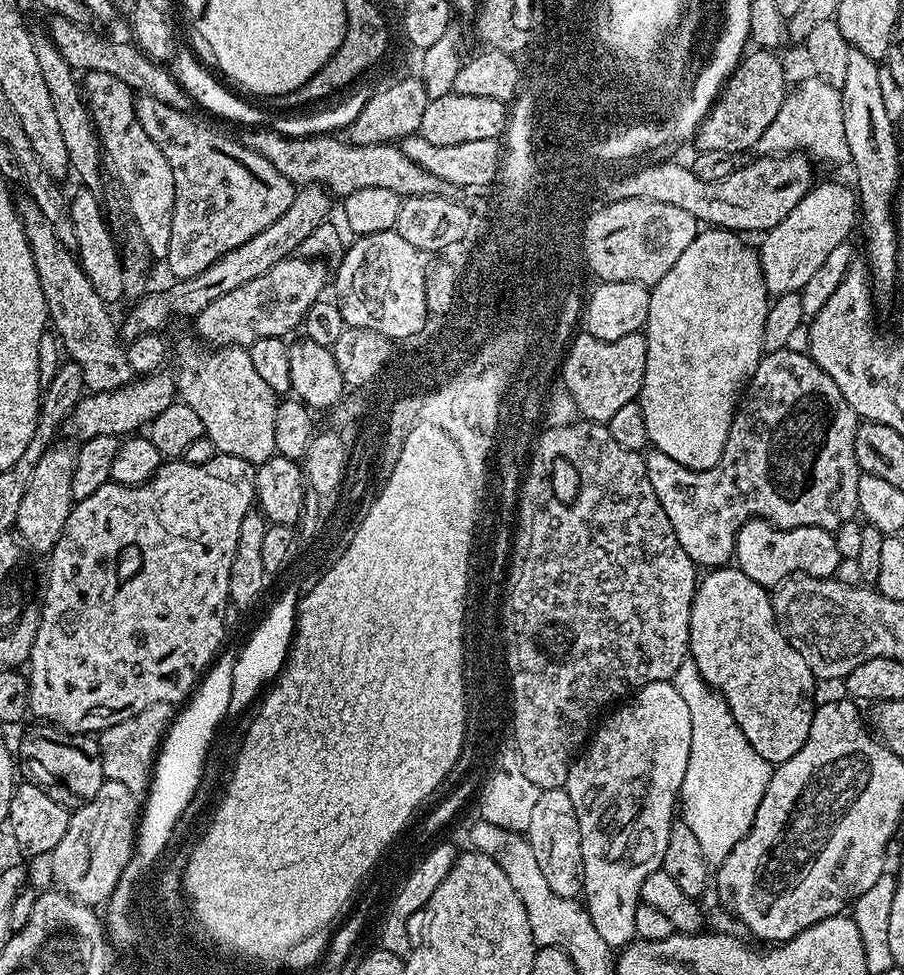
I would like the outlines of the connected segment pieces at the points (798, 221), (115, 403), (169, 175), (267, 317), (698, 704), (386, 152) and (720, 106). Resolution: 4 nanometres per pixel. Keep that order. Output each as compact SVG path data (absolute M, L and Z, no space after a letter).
M817 183L778 226L763 233L761 240L764 241L758 244L760 265L764 284L773 297L800 292L826 258L849 239L847 236L856 220L858 224L858 196L849 185L848 188L844 184Z
M161 370L150 376L133 379L126 387L113 392L93 392L85 395L76 408L72 409L72 415L66 421L67 430L77 436L77 441L83 442L90 438L98 438L98 434L123 438L143 429L177 399L175 379L166 373L167 371Z
M90 75L82 80L82 91L88 103L88 109L95 125L96 133L100 136L100 144L106 160L112 163L120 184L124 187L124 196L128 199L128 208L132 211L131 219L138 226L142 238L146 238L146 246L153 258L167 257L170 250L170 226L174 222L174 174L170 170L170 162L166 162L166 154L154 146L154 141L142 128L142 122L136 120L137 97L126 82L117 84L90 84Z
M289 258L278 262L262 278L254 278L254 282L246 282L246 286L238 286L238 290L230 290L230 294L222 294L206 310L194 317L195 335L203 343L216 348L239 346L250 347L258 338L284 338L301 327L305 314L316 300L321 299L324 283L329 283L330 272L324 269L325 262L320 258Z
M691 658L678 666L671 681L686 706L690 706L690 758L682 778L678 808L684 811L681 813L686 826L698 838L704 859L709 865L719 866L750 830L762 794L766 794L773 765L746 742L746 734L734 722L734 714L730 714L723 698L698 674Z
M244 126L239 131L240 143L262 154L262 158L266 158L266 162L294 186L319 184L340 198L354 194L354 190L366 190L366 186L382 186L382 190L394 190L394 194L402 198L443 196L450 188L447 181L430 174L430 170L422 170L414 158L406 158L403 147L396 144L362 147L343 139L340 141L336 134L284 137L271 126Z
M752 50L741 59L740 63L733 70L728 80L723 84L718 97L712 103L707 116L699 123L698 135L695 137L696 148L702 152L710 150L722 150L739 154L749 148L755 149L756 143L766 134L766 126L778 118L778 110L782 110L782 102L786 95L784 88L784 64L779 60L777 53L772 50Z

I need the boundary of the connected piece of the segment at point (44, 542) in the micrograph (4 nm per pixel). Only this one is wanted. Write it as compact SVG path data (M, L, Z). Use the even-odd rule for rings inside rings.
M57 443L38 458L38 466L30 474L30 486L26 486L26 494L22 494L22 502L18 502L15 531L22 541L23 547L32 552L51 553L62 534L62 526L66 526L66 518L70 518L73 498L70 494L70 478L74 476L76 448Z

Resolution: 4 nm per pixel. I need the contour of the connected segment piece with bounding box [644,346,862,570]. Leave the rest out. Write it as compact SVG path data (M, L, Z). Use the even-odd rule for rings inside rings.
M787 346L760 357L760 365L732 414L722 458L714 466L699 472L655 450L644 456L650 486L654 486L670 526L678 534L678 546L701 569L725 567L735 557L736 535L748 520L767 520L777 528L814 526L835 530L857 515L858 478L862 475L854 454L857 414L842 398L834 378L816 365L807 351L795 352L793 348Z

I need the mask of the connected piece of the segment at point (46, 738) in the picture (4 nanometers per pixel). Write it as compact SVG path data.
M36 722L33 725L20 736L18 768L23 779L46 790L54 802L69 810L75 810L94 798L94 794L102 790L106 779L99 743L91 735L63 732L55 724Z

